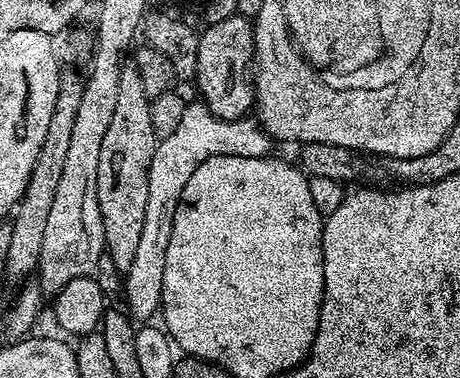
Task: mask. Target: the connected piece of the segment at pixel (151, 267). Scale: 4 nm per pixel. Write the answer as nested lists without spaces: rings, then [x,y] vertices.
[[[202,104],[188,105],[185,116],[177,123],[177,129],[169,136],[158,139],[153,152],[153,164],[149,164],[149,197],[145,204],[145,224],[141,227],[141,241],[133,264],[125,272],[121,282],[121,298],[127,301],[125,310],[136,323],[143,324],[160,313],[161,280],[165,280],[165,256],[169,249],[169,236],[173,236],[173,216],[177,216],[177,204],[181,204],[181,192],[189,184],[189,176],[213,156],[245,156],[266,158],[272,153],[273,140],[254,117],[244,116],[233,120],[221,120],[208,112]]]

